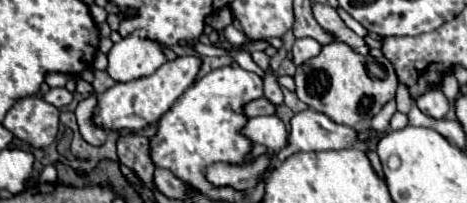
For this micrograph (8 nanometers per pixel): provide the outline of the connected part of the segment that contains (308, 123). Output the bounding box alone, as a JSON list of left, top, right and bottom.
[277,110,357,162]

